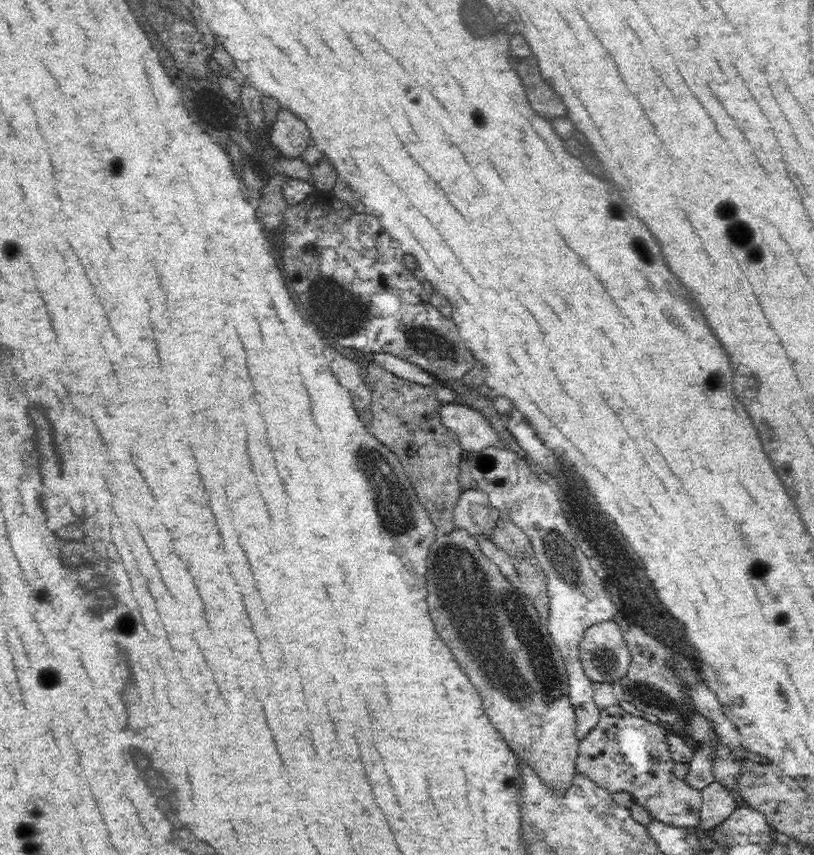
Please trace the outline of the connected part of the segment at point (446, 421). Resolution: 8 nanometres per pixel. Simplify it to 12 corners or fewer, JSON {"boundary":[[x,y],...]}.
{"boundary":[[441,405],[442,424],[466,455],[500,444],[478,410]]}

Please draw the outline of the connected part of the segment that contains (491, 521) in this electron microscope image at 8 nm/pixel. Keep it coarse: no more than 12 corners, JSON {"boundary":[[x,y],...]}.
{"boundary":[[462,491],[453,526],[491,540],[499,510],[484,492]]}

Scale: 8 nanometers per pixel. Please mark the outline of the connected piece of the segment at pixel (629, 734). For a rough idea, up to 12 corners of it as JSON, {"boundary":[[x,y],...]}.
{"boundary":[[613,705],[575,770],[694,829],[702,791],[674,776],[662,727]]}

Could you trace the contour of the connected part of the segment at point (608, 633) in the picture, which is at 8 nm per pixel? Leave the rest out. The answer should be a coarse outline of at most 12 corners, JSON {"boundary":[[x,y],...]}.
{"boundary":[[614,619],[592,624],[579,646],[592,683],[628,672],[630,647]]}

